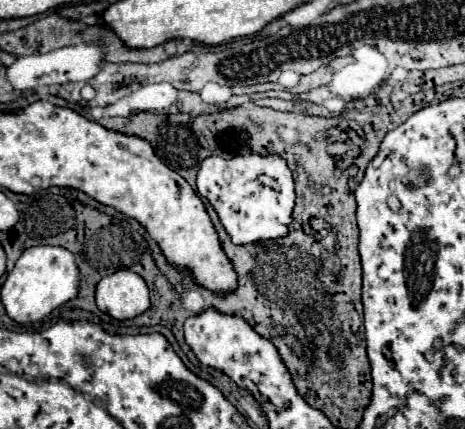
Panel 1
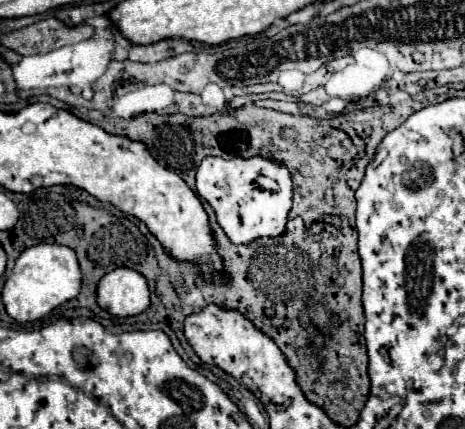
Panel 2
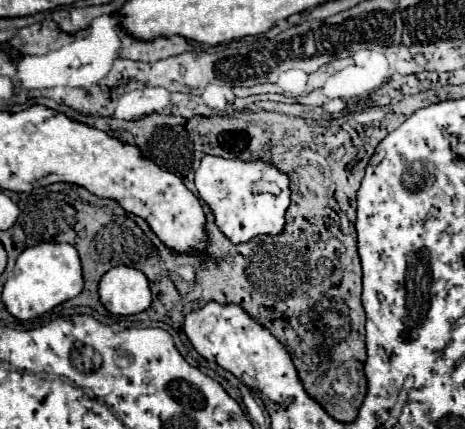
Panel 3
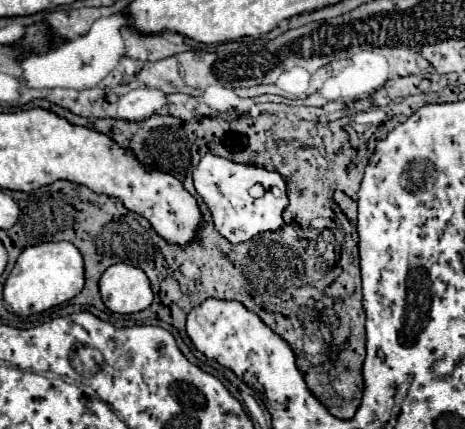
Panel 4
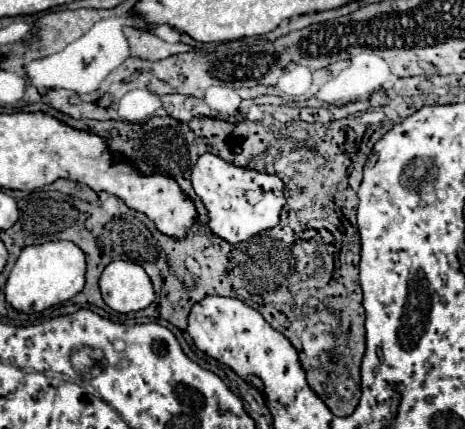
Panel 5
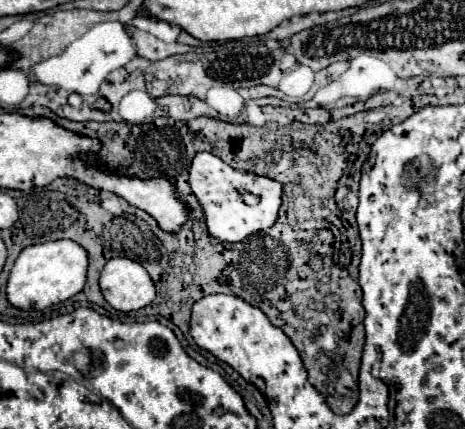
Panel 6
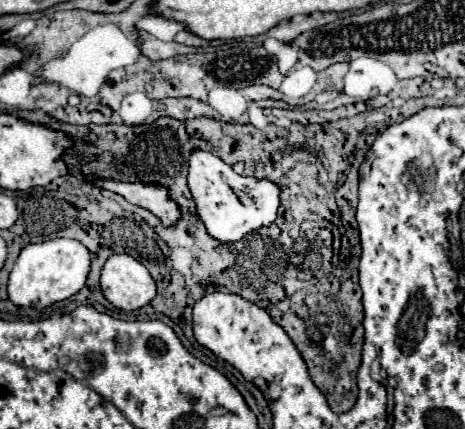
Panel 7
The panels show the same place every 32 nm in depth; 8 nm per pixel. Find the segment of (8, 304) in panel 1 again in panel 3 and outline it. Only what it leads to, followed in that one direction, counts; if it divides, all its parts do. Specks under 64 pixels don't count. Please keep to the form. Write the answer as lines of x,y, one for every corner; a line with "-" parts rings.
38,244
32,248
26,248
14,266
12,276
4,284
2,302
6,304
6,310
16,320
32,320
46,312
50,312
54,306
78,296
82,290
82,268
76,248
70,244

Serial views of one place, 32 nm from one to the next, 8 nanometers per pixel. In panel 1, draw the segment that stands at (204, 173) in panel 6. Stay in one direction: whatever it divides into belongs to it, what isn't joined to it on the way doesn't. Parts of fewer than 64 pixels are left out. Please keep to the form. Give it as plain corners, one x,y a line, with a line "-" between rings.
248,154
234,158
210,156
198,170
198,194
208,198
218,212
230,240
234,244
248,244
260,240
278,240
288,236
288,228
294,220
294,178
286,160
278,154

